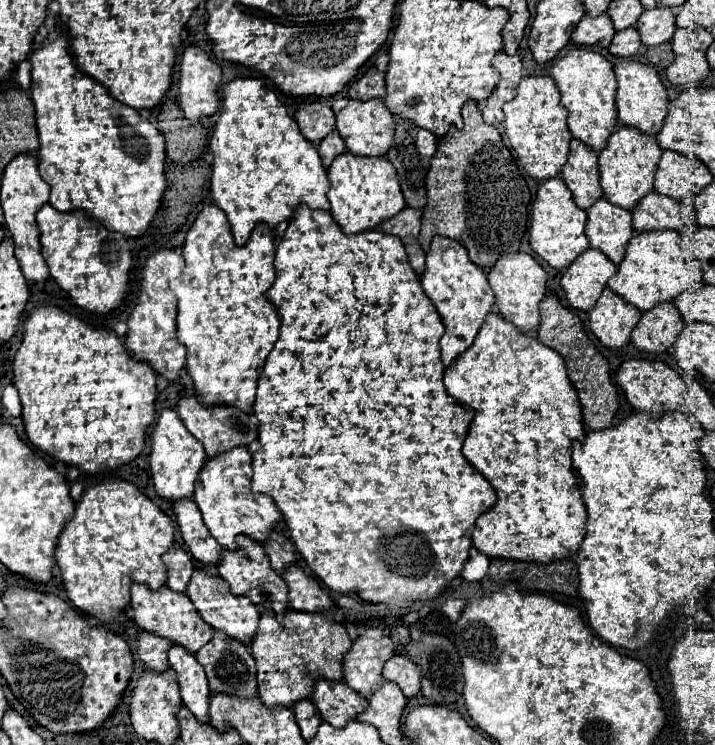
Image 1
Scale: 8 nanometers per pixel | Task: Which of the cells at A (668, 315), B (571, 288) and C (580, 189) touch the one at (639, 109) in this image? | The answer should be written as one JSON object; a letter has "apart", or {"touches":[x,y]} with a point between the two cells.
{"A":"apart","B":"apart","C":"apart"}

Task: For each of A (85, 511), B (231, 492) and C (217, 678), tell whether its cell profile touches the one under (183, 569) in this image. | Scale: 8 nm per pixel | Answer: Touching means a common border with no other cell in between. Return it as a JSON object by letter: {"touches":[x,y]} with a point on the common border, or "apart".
{"A":{"touches":[165,564]},"B":"apart","C":"apart"}

